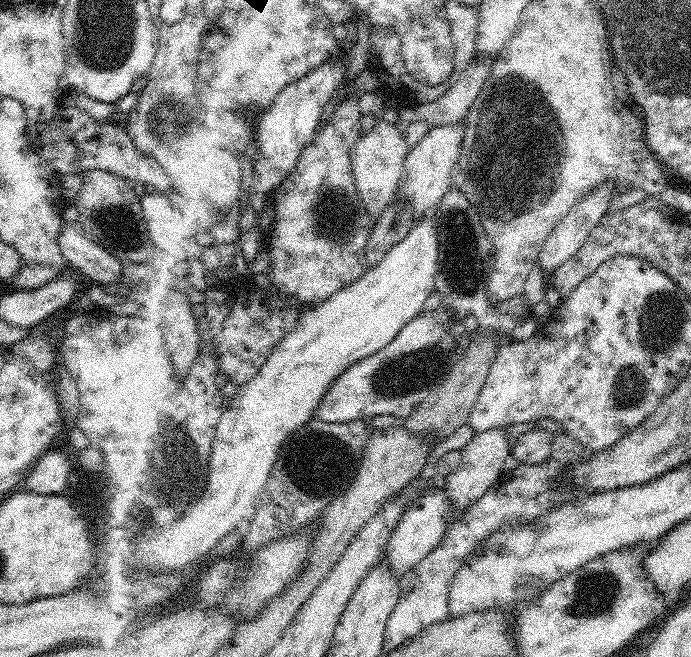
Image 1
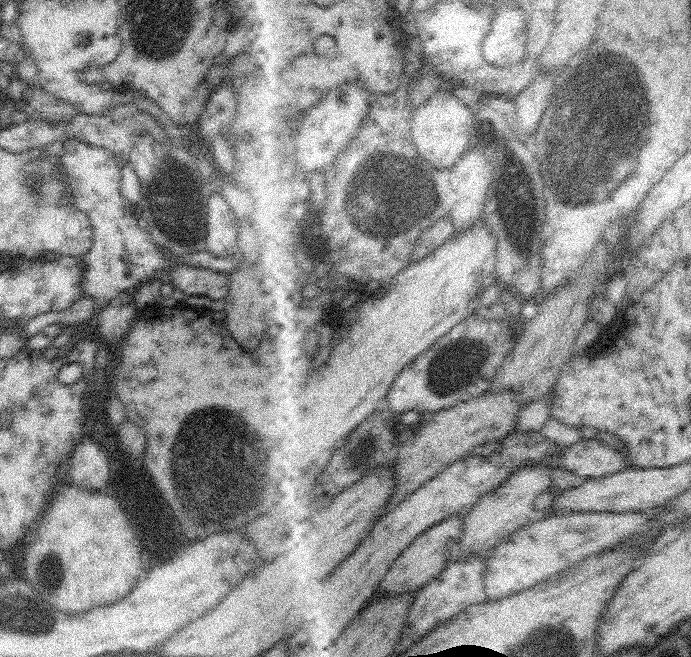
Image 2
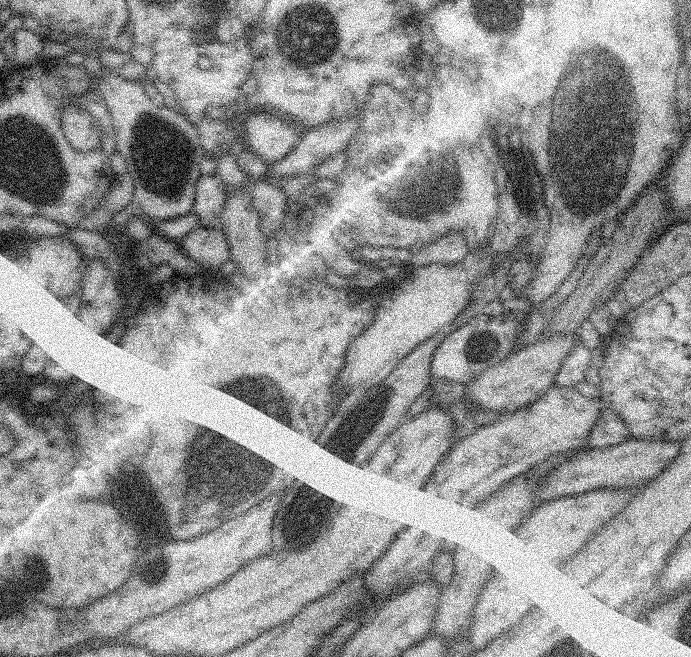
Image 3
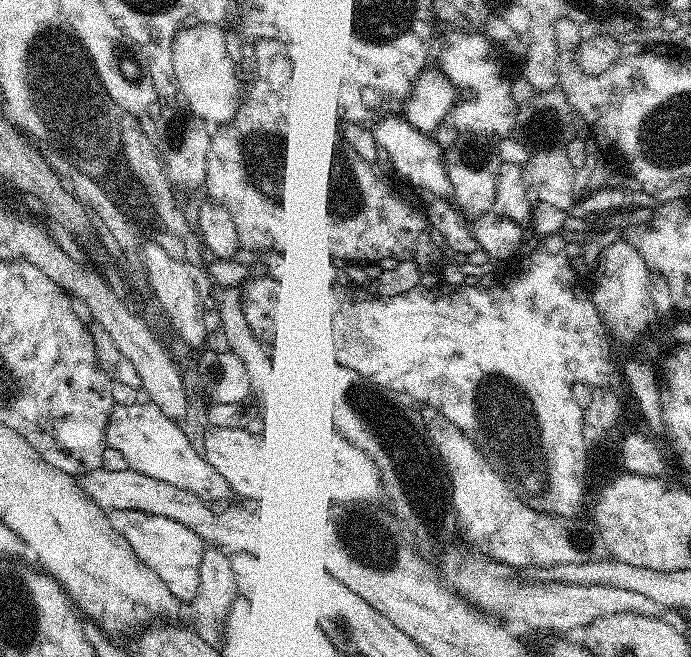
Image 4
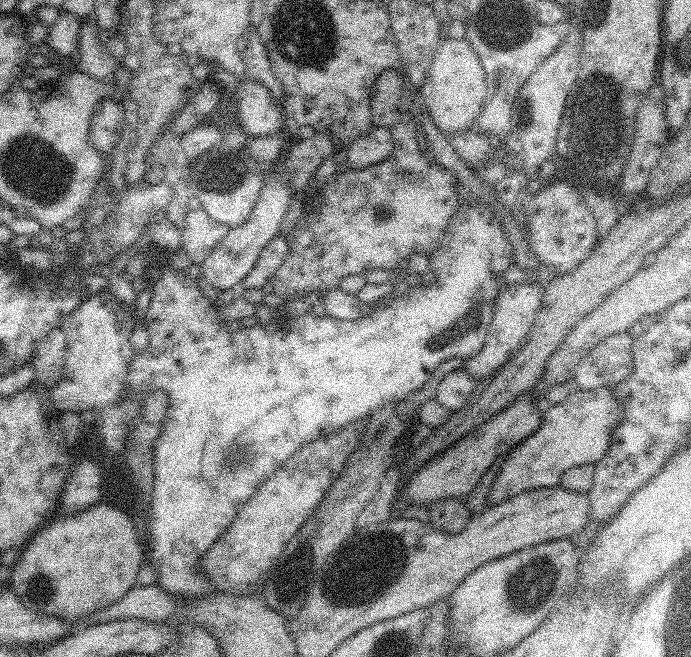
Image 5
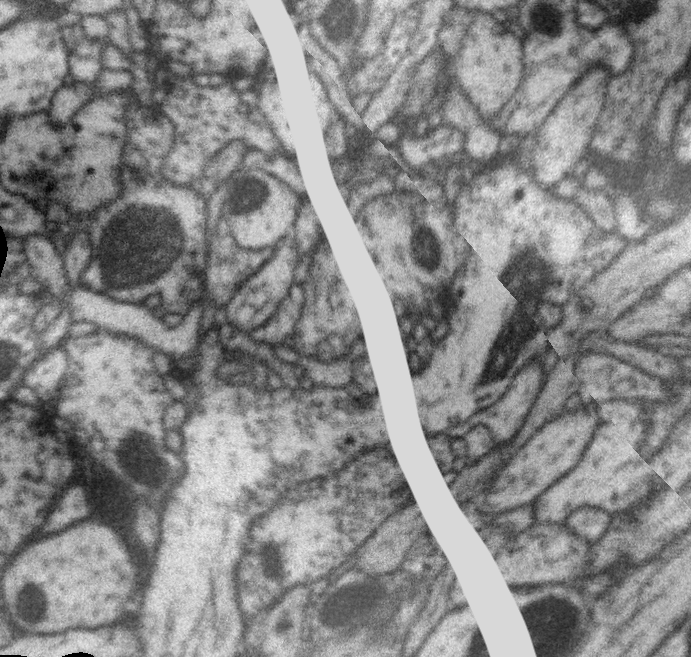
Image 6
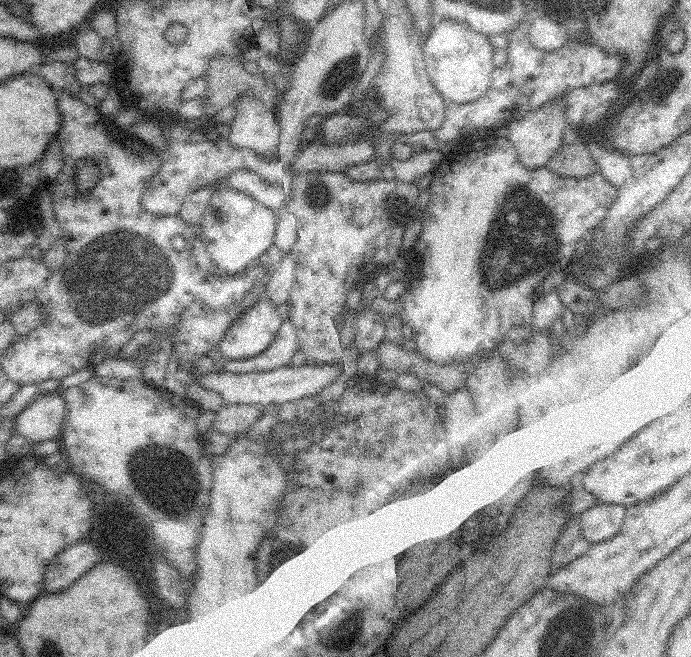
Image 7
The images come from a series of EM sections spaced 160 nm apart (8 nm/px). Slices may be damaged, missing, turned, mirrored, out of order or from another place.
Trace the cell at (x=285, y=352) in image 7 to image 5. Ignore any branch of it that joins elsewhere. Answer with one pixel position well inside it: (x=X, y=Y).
(x=275, y=253)

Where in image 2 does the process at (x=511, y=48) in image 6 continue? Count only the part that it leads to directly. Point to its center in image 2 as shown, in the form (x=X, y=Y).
(x=441, y=130)

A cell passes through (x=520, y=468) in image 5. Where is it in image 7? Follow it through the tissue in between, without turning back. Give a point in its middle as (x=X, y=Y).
(x=679, y=439)

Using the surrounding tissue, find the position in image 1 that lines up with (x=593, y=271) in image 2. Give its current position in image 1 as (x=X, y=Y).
(x=524, y=279)

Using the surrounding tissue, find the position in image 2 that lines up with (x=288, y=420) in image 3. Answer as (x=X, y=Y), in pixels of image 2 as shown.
(x=266, y=464)

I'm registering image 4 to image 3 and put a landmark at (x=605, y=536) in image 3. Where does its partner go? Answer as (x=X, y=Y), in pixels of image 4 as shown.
(x=112, y=538)

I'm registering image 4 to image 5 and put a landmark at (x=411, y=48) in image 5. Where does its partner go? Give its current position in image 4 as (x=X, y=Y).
(x=241, y=19)

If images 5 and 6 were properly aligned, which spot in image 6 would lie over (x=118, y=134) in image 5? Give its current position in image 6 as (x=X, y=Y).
(x=151, y=152)

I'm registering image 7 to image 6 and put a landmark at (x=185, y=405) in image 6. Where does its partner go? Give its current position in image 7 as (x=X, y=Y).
(x=196, y=424)

